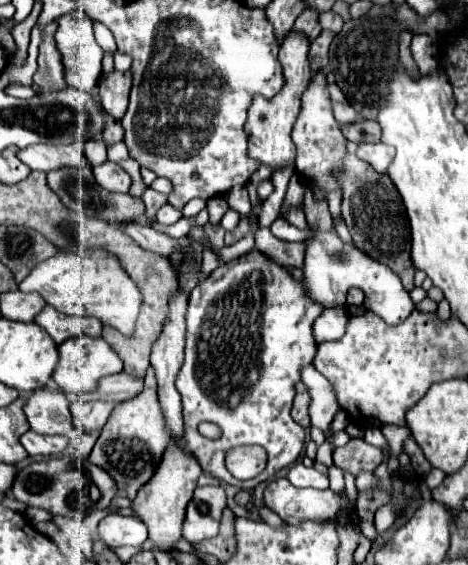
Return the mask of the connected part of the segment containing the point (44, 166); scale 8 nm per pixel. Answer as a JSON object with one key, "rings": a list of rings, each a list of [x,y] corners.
{"rings":[[[31,144],[17,152],[17,158],[27,164],[31,170],[57,170],[63,166],[75,166],[85,168],[89,166],[85,154],[81,148],[73,144]]]}

